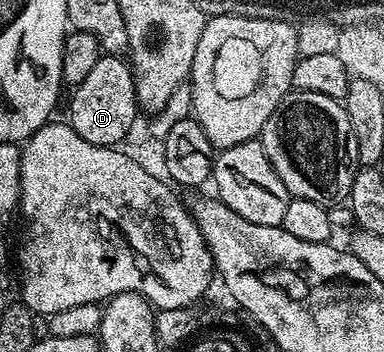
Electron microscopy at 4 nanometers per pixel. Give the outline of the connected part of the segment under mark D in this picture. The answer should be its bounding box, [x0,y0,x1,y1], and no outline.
[67,55,139,146]

